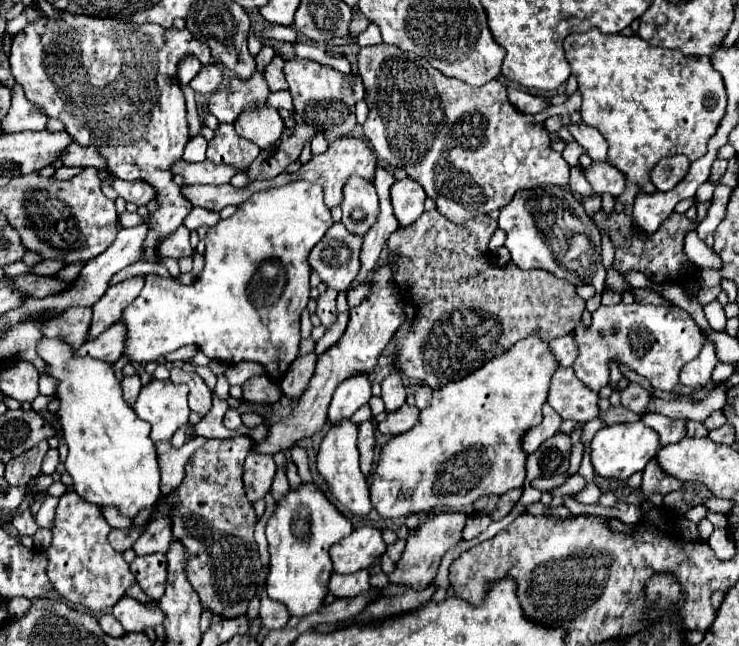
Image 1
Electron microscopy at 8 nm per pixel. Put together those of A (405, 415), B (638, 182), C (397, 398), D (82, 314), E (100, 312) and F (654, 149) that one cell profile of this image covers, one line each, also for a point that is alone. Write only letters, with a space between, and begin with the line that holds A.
A
B F
C
D
E

